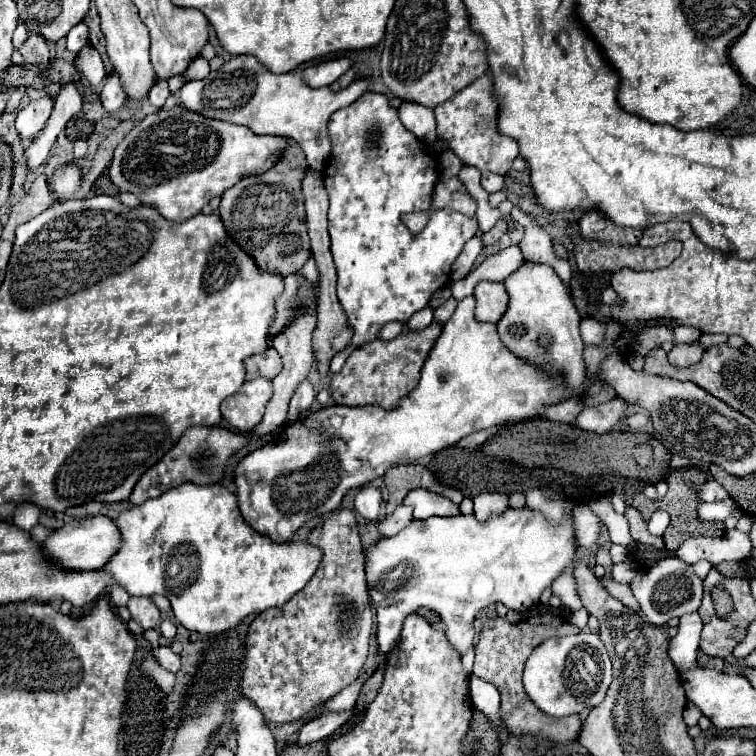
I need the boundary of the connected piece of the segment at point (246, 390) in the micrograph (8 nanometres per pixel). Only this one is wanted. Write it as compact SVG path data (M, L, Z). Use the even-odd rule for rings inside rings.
M268 379L246 381L238 393L226 397L220 405L222 417L238 431L250 433L264 417L264 407L272 397L272 383Z

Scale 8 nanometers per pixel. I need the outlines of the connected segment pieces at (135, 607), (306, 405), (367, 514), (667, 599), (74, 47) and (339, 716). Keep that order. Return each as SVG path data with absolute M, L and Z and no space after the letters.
M132 597L128 601L128 609L132 613L132 619L142 625L142 629L158 629L162 615L150 597Z
M310 379L302 381L302 385L298 385L298 389L294 391L294 397L290 399L290 411L288 411L286 425L288 425L288 423L292 423L292 421L296 421L296 419L298 419L298 415L300 415L302 411L310 409L310 405L312 405L314 397L316 397L316 391L314 391L314 387L312 387Z
M366 485L358 491L356 501L354 501L356 511L366 519L366 521L376 521L380 517L380 509L382 509L382 493L378 487Z
M664 557L656 561L652 567L640 569L634 581L630 583L630 589L636 601L640 603L646 615L646 621L656 627L666 625L672 617L682 617L686 613L698 611L702 603L702 579L694 573L690 565L686 565L684 561L678 561L676 557Z
M84 21L74 26L66 36L66 46L71 52L78 53L89 43L89 29Z
M348 711L348 713L328 713L324 717L320 717L320 719L314 719L314 721L306 723L298 731L296 743L300 747L304 747L304 745L310 745L310 743L316 743L320 739L330 737L340 725L344 725L350 719L350 715L352 715L352 711Z

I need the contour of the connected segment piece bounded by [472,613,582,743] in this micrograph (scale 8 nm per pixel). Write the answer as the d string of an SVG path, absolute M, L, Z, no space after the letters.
M534 615L528 619L522 619L520 623L508 623L506 619L488 619L480 631L480 639L476 645L476 661L474 661L474 675L480 677L482 681L492 683L498 693L500 693L500 719L502 725L510 735L536 735L536 737L546 737L554 743L574 743L578 741L578 731L582 729L580 715L568 715L568 717L548 717L542 713L526 695L522 687L522 669L530 653L544 643L550 637L560 637L560 635L574 635L580 629L570 625L558 615Z

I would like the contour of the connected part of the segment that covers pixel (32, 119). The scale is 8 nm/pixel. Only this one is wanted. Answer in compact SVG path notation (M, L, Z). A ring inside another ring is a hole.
M50 95L30 101L16 117L16 131L20 133L20 137L24 137L24 139L34 137L48 121L48 117L52 113L52 105L54 105L54 101Z

